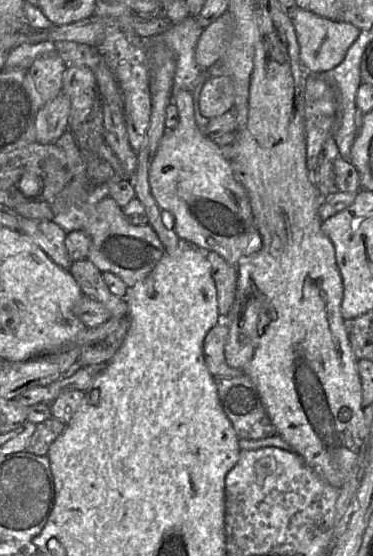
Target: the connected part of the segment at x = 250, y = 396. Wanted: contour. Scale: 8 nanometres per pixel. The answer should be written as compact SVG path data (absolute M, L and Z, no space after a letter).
M247 375L214 378L222 409L239 438L255 440L277 435L259 392Z

